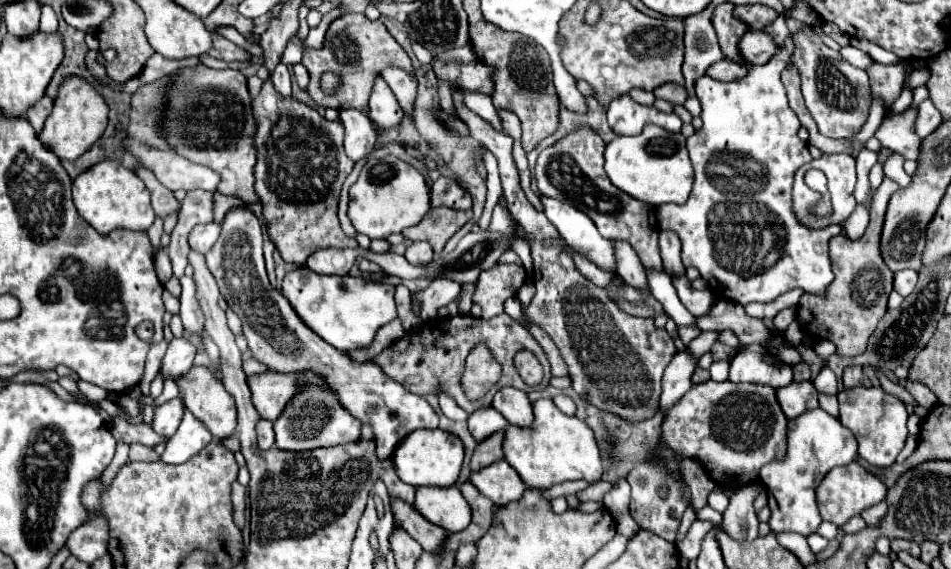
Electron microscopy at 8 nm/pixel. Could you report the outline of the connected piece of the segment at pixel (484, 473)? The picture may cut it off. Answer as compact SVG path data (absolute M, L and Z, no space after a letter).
M502 459L494 465L488 465L486 469L480 469L470 475L470 483L488 499L494 501L494 505L506 505L510 501L516 501L522 497L526 485L520 479L520 475Z

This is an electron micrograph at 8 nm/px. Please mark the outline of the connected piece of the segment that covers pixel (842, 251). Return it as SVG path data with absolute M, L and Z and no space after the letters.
M884 179L878 191L872 197L870 207L870 223L866 235L860 241L848 241L842 237L834 237L830 241L830 257L832 257L832 271L834 281L830 289L826 289L826 297L816 297L812 293L804 293L798 303L798 321L804 333L812 339L830 339L836 343L836 353L842 357L858 355L866 349L866 341L876 329L878 321L886 313L888 295L894 289L894 273L882 261L880 253L880 237L888 201L898 185L890 179Z

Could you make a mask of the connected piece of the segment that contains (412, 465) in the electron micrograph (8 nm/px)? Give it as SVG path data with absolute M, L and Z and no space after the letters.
M418 429L398 443L392 453L392 465L398 477L412 487L450 487L456 483L464 459L462 441L442 429Z

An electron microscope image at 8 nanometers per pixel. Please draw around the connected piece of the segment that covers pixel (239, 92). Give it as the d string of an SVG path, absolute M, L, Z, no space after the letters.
M204 65L184 69L170 91L166 119L166 141L176 149L176 153L220 173L222 181L218 193L240 197L244 203L260 203L260 197L254 191L254 129L258 123L252 111L246 77L240 71L218 71Z

